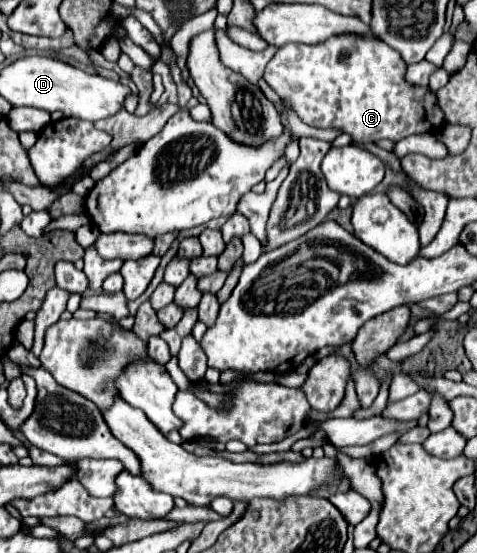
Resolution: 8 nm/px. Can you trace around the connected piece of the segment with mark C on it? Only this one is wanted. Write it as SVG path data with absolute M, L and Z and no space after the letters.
M340 34L322 44L286 44L280 46L268 62L264 80L274 88L280 98L294 104L298 118L316 128L340 128L356 142L376 142L382 138L402 140L410 134L434 132L444 122L442 110L436 108L436 94L430 88L414 88L404 80L406 64L400 54L386 42L374 36Z

